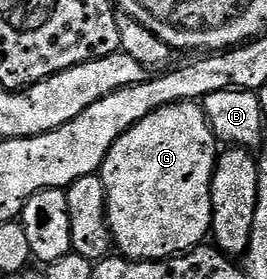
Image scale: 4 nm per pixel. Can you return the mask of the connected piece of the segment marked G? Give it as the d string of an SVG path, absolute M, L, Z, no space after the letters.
M187 102L184 104L169 104L152 114L148 118L140 118L136 126L132 126L114 143L112 150L104 158L100 169L100 175L104 182L106 191L106 217L110 223L110 233L114 236L114 248L127 260L169 260L172 256L181 256L184 252L190 252L193 248L199 247L202 240L211 235L210 223L212 222L212 174L214 173L214 163L218 160L220 151L220 141L215 136L208 118L204 114L201 103Z

